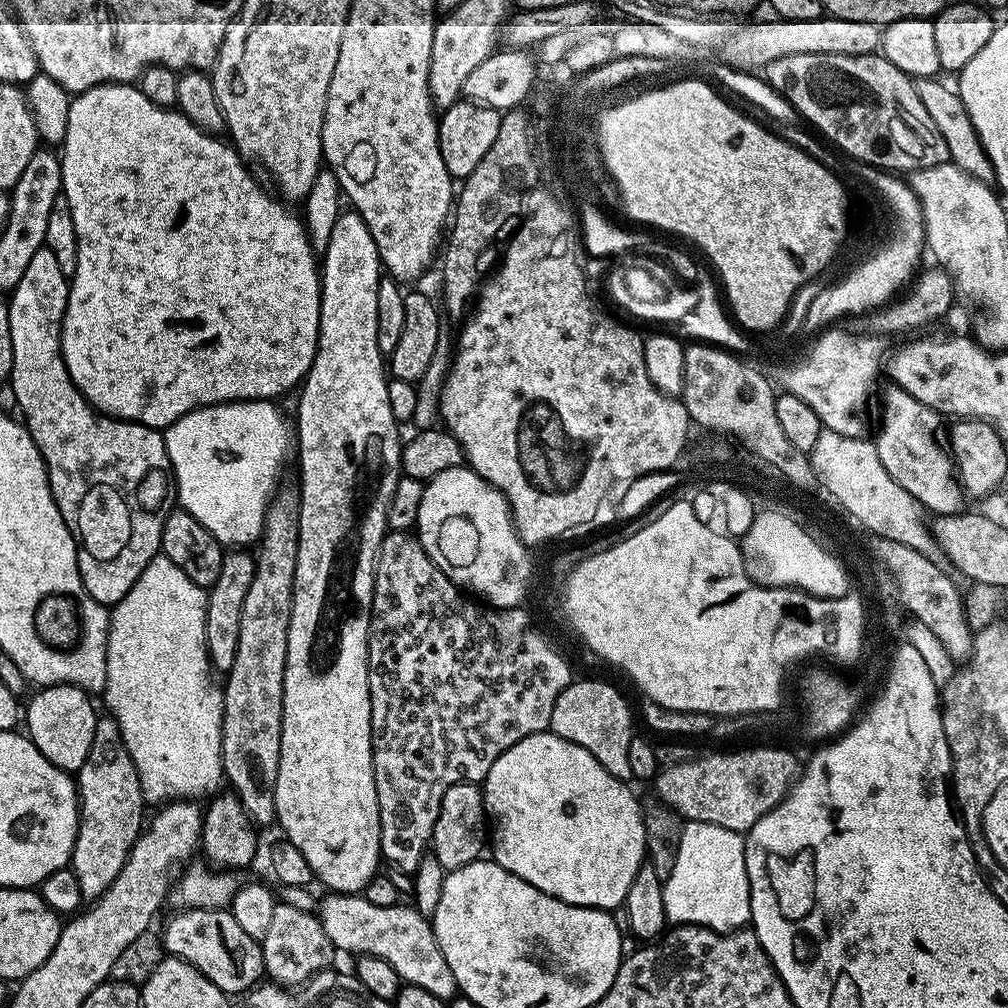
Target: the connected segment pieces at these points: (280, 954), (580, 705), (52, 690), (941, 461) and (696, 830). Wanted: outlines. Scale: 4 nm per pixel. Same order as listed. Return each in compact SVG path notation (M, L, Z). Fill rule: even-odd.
M283 902L274 906L274 919L270 922L270 930L262 941L262 947L267 979L289 990L295 989L319 972L329 971L333 967L332 959L338 956L330 938L326 938L326 930L322 930L319 915Z
M573 679L572 683L558 694L558 702L554 702L552 727L556 736L566 738L566 742L574 742L582 746L594 758L598 758L600 765L614 778L628 782L632 780L630 774L630 742L634 735L632 729L632 712L624 701L624 696L612 684L604 680Z
M73 684L45 685L35 692L38 693L24 708L24 726L28 728L29 739L42 751L42 756L59 769L69 774L78 772L90 752L99 720L92 704L93 697Z
M889 387L884 392L884 417L880 420L880 433L874 436L878 462L886 466L886 474L890 474L890 478L894 478L902 490L909 492L919 502L921 509L929 513L932 511L936 516L959 513L965 507L966 495L954 471L949 449L936 441L942 416L918 402L906 390Z
M687 821L683 825L677 861L674 862L669 880L664 882L664 901L666 914L673 925L696 924L715 932L734 932L745 927L752 919L752 911L744 857L744 836L710 822Z

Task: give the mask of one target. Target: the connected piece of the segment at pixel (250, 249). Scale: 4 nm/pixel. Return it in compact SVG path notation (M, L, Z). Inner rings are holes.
M99 84L97 88L91 88L71 97L69 121L66 123L66 134L62 143L64 152L62 151L60 156L60 165L62 166L62 182L64 183L62 195L70 206L70 214L74 214L74 230L78 234L78 266L74 270L68 285L68 305L64 315L60 345L66 362L66 370L74 382L74 386L78 386L78 390L87 398L88 403L97 412L105 416L114 416L117 420L130 420L137 424L144 424L148 428L163 430L169 428L174 422L178 422L178 418L182 418L199 408L208 408L211 404L231 404L233 400L275 401L276 396L286 395L291 388L293 390L299 389L304 377L312 368L314 354L318 346L318 334L320 333L320 268L318 267L317 253L312 251L312 243L308 237L308 231L304 228L303 219L297 213L295 216L290 209L283 208L283 206L288 206L281 203L271 191L268 193L252 177L252 172L248 169L251 167L245 163L231 143L224 141L223 144L220 139L219 135L203 132L198 126L194 126L194 122L190 122L190 118L186 118L180 111L163 108L154 102L150 102L150 98L146 98L146 94L142 94L139 87L132 84Z

